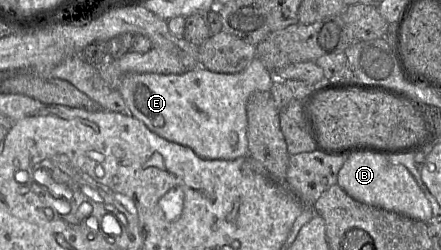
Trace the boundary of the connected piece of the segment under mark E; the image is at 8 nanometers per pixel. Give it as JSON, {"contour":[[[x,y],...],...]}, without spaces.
{"contour":[[[256,57],[248,67],[235,74],[216,73],[206,68],[195,68],[183,74],[126,73],[118,81],[118,91],[129,114],[150,131],[174,144],[191,150],[208,160],[234,160],[248,156],[247,103],[259,91],[270,91],[272,73]]]}

